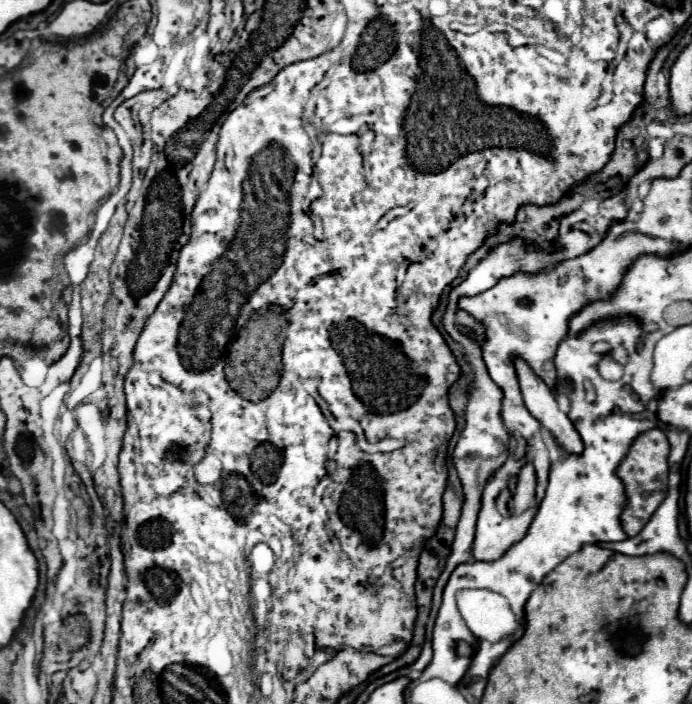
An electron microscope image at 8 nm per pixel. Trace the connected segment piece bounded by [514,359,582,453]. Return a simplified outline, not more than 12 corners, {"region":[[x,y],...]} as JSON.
{"region":[[516,359],[526,409],[564,451],[582,439],[556,395],[524,359]]}

